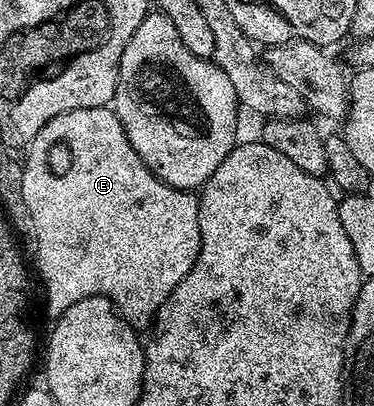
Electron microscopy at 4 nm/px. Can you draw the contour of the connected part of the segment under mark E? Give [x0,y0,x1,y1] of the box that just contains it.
[21,106,201,328]

